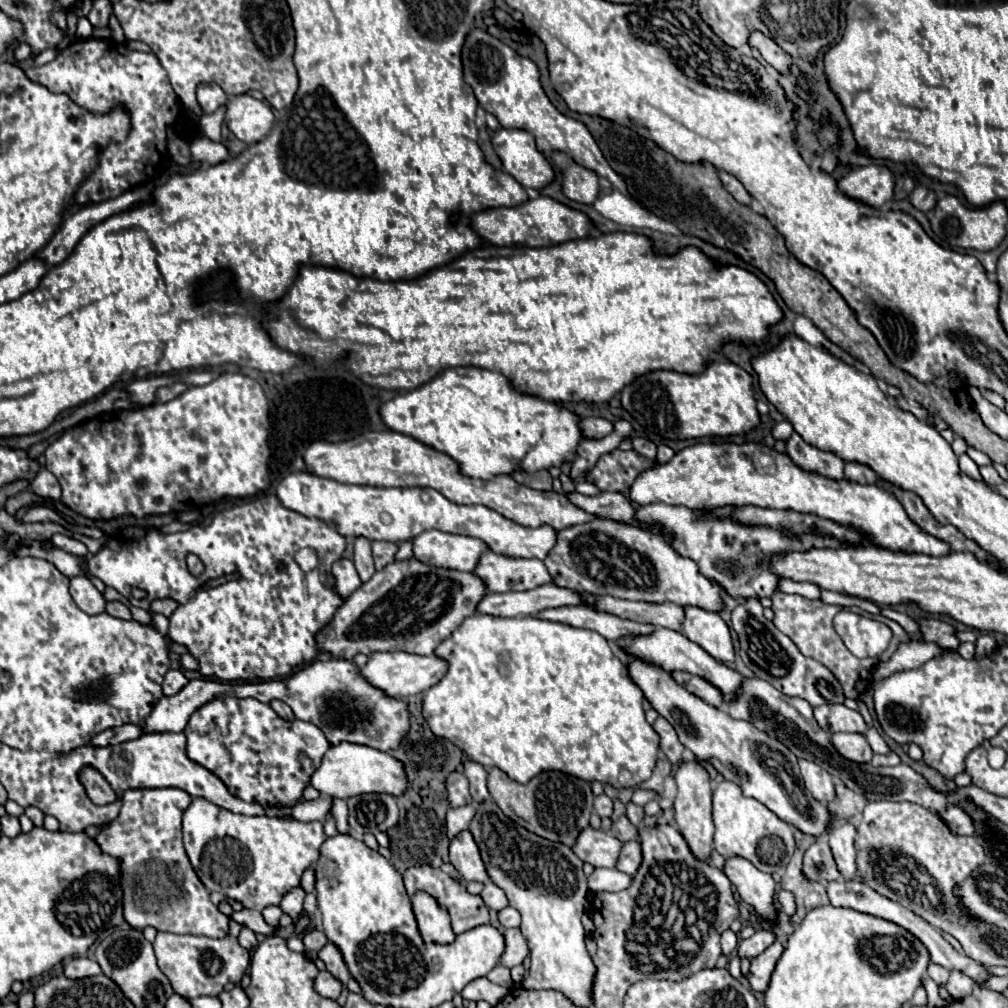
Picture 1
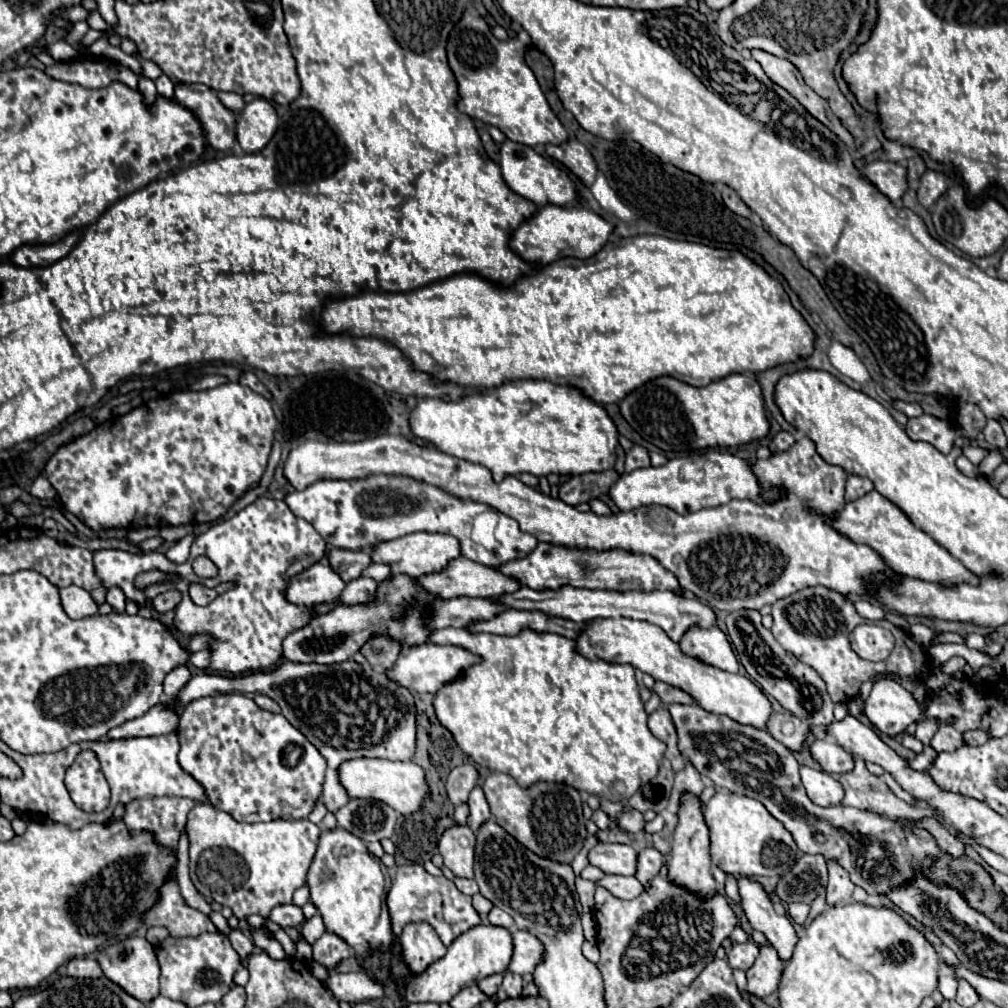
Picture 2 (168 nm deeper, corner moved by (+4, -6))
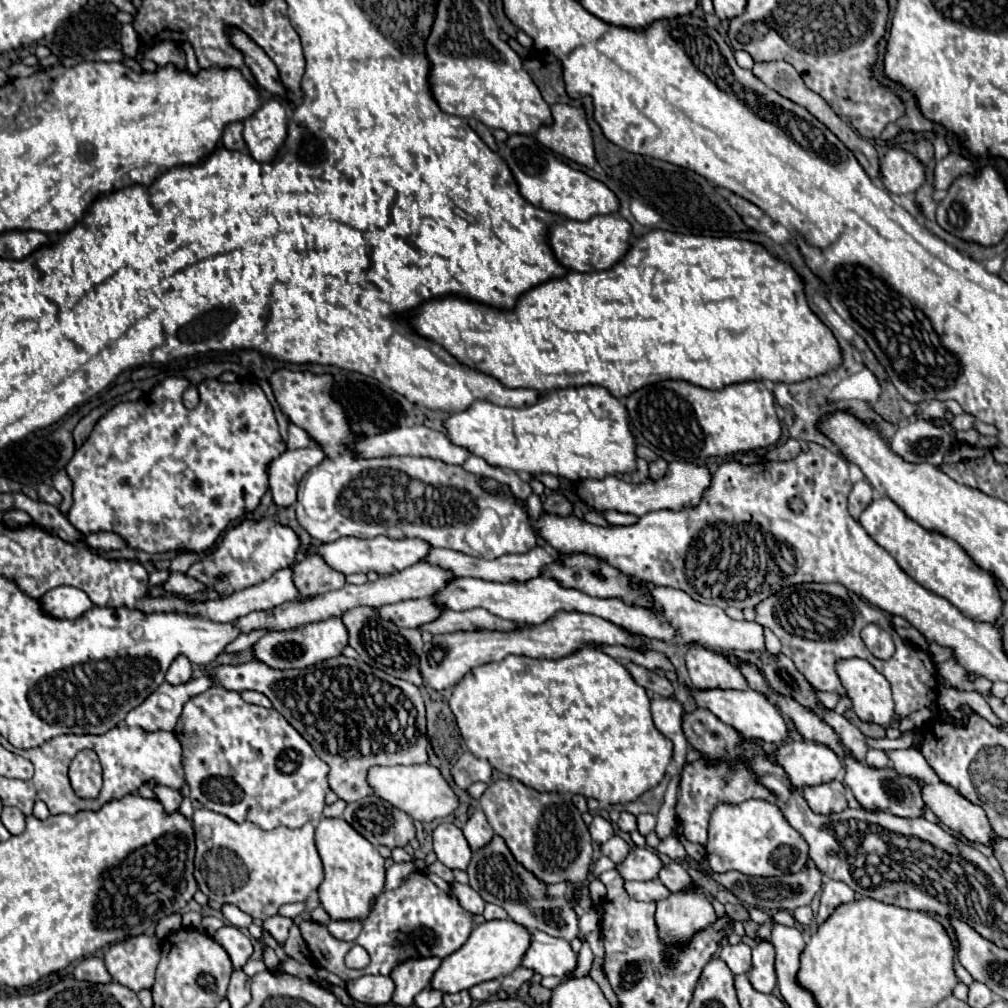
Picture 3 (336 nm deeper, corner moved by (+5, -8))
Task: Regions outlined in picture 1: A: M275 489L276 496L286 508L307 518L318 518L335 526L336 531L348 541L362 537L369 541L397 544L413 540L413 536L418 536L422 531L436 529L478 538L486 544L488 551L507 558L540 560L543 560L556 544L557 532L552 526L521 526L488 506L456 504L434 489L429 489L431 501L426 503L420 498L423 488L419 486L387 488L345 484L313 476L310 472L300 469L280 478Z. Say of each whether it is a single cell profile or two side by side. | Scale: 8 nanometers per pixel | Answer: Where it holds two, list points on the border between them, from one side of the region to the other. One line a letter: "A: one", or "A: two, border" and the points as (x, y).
A: one

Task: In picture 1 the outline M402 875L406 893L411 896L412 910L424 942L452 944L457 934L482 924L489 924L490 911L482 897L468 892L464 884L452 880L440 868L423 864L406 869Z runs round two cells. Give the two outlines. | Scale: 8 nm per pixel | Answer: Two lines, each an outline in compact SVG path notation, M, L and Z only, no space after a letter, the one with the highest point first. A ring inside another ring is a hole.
M423 864L406 869L402 875L408 896L414 896L416 892L426 892L426 894L430 894L436 900L441 908L444 908L444 911L448 912L452 931L454 931L455 935L472 930L476 926L482 926L482 924L489 924L490 911L485 906L482 897L468 892L464 884L459 884L459 882L452 880L440 868Z
M416 892L411 896L412 910L416 924L424 942L452 944L456 935L452 931L449 914L426 892Z

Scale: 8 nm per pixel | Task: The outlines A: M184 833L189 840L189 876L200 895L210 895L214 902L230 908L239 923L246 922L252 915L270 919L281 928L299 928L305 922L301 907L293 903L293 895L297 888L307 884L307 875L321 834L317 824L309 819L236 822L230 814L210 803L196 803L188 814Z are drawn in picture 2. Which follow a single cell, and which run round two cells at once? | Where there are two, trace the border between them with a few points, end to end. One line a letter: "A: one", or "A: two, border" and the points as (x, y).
A: two, border (292, 903), (277, 905), (269, 913), (269, 918)

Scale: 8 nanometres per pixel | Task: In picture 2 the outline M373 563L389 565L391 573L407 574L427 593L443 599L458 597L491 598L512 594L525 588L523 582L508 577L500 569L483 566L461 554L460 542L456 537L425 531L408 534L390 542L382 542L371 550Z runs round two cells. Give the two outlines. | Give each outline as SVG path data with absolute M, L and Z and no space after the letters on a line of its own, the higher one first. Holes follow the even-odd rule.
M419 531L376 545L371 550L371 556L373 563L389 565L391 573L407 574L409 577L416 579L420 578L420 575L428 575L445 570L448 563L456 560L456 558L460 558L463 554L461 554L460 542L457 541L456 537Z
M464 555L448 563L445 570L428 575L420 575L420 578L416 578L414 581L425 589L427 593L434 594L436 597L443 599L475 597L496 600L499 595L512 594L513 591L525 588L523 582L516 580L516 578L508 577L508 575L501 573L500 569L483 566L478 564L478 562L465 558Z

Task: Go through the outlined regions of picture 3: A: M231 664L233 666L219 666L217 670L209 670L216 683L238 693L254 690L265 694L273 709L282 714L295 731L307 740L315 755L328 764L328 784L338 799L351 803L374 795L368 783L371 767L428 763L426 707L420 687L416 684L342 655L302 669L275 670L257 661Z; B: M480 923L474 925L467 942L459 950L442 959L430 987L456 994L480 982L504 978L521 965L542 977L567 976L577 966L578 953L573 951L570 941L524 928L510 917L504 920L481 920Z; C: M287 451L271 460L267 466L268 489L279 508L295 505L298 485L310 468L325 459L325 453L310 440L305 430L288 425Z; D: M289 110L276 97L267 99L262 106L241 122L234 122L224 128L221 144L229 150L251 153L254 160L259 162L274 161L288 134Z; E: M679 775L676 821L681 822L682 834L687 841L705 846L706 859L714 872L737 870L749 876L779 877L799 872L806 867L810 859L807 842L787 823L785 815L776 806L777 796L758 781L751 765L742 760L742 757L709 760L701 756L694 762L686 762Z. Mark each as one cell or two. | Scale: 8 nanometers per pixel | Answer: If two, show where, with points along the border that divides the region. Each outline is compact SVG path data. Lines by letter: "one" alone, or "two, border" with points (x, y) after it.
A: one
B: two, border (532, 930), (530, 945), (522, 957), (522, 964)
C: two, border (315, 445), (301, 447), (288, 450)
D: two, border (243, 123), (241, 135), (246, 144), (247, 151)
E: two, border (775, 803), (759, 798), (749, 798), (735, 804), (720, 803), (711, 812), (706, 845)

